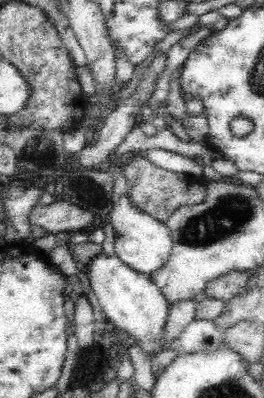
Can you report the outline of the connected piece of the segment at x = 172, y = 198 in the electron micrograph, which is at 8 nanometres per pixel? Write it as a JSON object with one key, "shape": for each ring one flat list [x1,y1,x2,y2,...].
{"shape":[[142,153,130,154,125,158,123,167,127,184,130,186,130,203,135,209,139,209,147,215,151,215,161,223,165,223,169,215,181,204,197,204,203,202,205,189,203,181,199,180,199,194,183,194,187,190,187,184,193,184,197,179,190,175,172,173,155,166,147,160]]}

